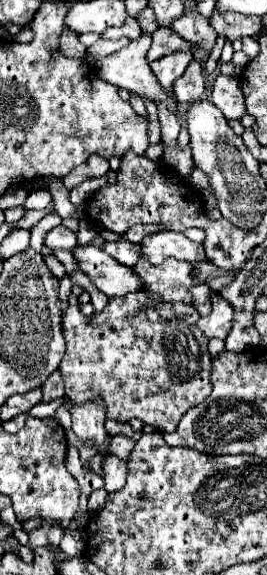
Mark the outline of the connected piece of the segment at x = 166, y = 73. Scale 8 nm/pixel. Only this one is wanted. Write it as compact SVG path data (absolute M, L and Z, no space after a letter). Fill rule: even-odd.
M174 53L168 57L162 57L160 61L150 63L152 73L156 75L160 87L172 95L172 85L176 81L176 77L180 77L184 73L184 69L188 67L188 61L192 61L190 53Z

